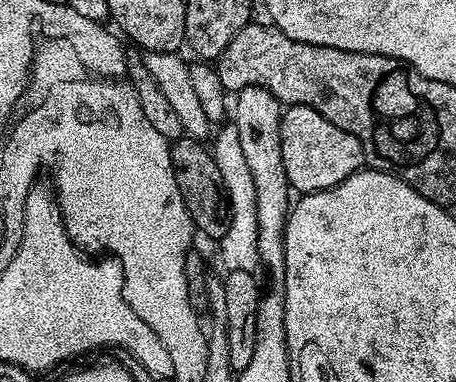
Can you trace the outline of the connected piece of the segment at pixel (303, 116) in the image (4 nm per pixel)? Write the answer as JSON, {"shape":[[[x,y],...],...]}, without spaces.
{"shape":[[[291,104],[282,113],[280,146],[284,150],[284,170],[295,193],[323,192],[344,182],[364,164],[362,140],[340,126],[332,126],[324,114],[308,106]]]}

